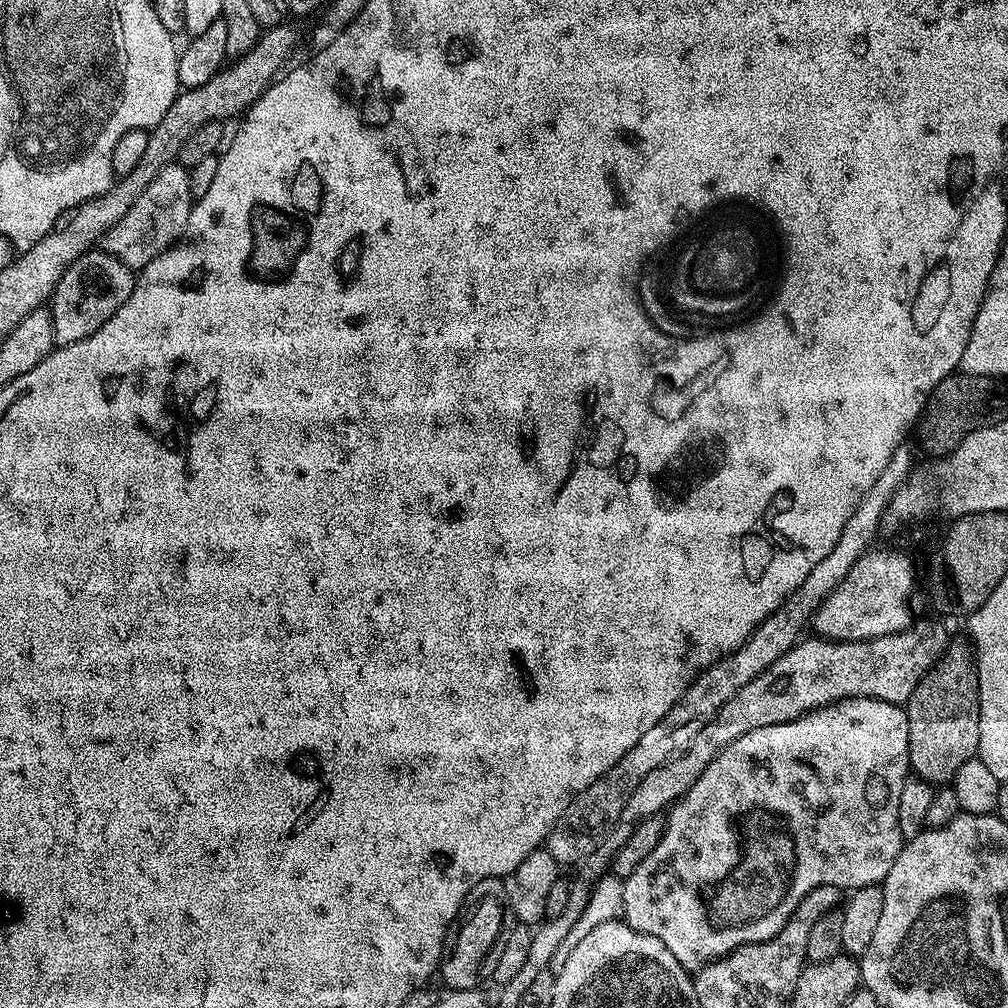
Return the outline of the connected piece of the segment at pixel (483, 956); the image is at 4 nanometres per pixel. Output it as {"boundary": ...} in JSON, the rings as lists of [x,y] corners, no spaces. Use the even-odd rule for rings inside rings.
{"boundary":[[[495,876],[475,884],[470,894],[466,894],[464,904],[444,940],[444,954],[440,957],[438,969],[439,979],[444,979],[448,988],[467,992],[479,989],[483,980],[491,981],[494,966],[498,966],[498,958],[506,947],[506,938],[510,938],[513,923],[504,880]]]}

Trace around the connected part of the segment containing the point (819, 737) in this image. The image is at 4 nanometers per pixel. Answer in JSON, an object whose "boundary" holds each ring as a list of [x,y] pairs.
{"boundary":[[[855,696],[849,700],[838,700],[835,704],[827,704],[825,708],[815,708],[785,724],[771,724],[750,730],[750,734],[742,734],[734,742],[702,770],[702,778],[686,790],[681,800],[677,800],[667,809],[664,820],[664,833],[660,836],[658,846],[642,858],[642,866],[634,870],[624,880],[624,923],[642,934],[650,934],[678,958],[678,962],[689,973],[695,974],[713,960],[721,959],[747,944],[761,944],[778,935],[788,925],[789,918],[797,906],[818,886],[836,886],[841,890],[871,888],[883,885],[886,874],[890,874],[890,866],[894,866],[894,858],[898,858],[902,847],[902,837],[898,830],[898,797],[902,794],[902,786],[910,778],[908,763],[908,713],[901,705],[891,704],[885,700],[875,700],[865,696]]]}

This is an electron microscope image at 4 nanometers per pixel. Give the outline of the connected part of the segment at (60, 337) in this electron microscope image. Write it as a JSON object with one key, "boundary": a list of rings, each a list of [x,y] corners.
{"boundary":[[[89,250],[81,254],[62,274],[56,284],[56,290],[50,297],[50,311],[52,325],[56,335],[56,344],[63,346],[82,342],[82,338],[93,336],[108,319],[130,298],[133,286],[136,285],[136,276],[133,269],[128,268],[117,256],[112,256],[103,250]]]}

